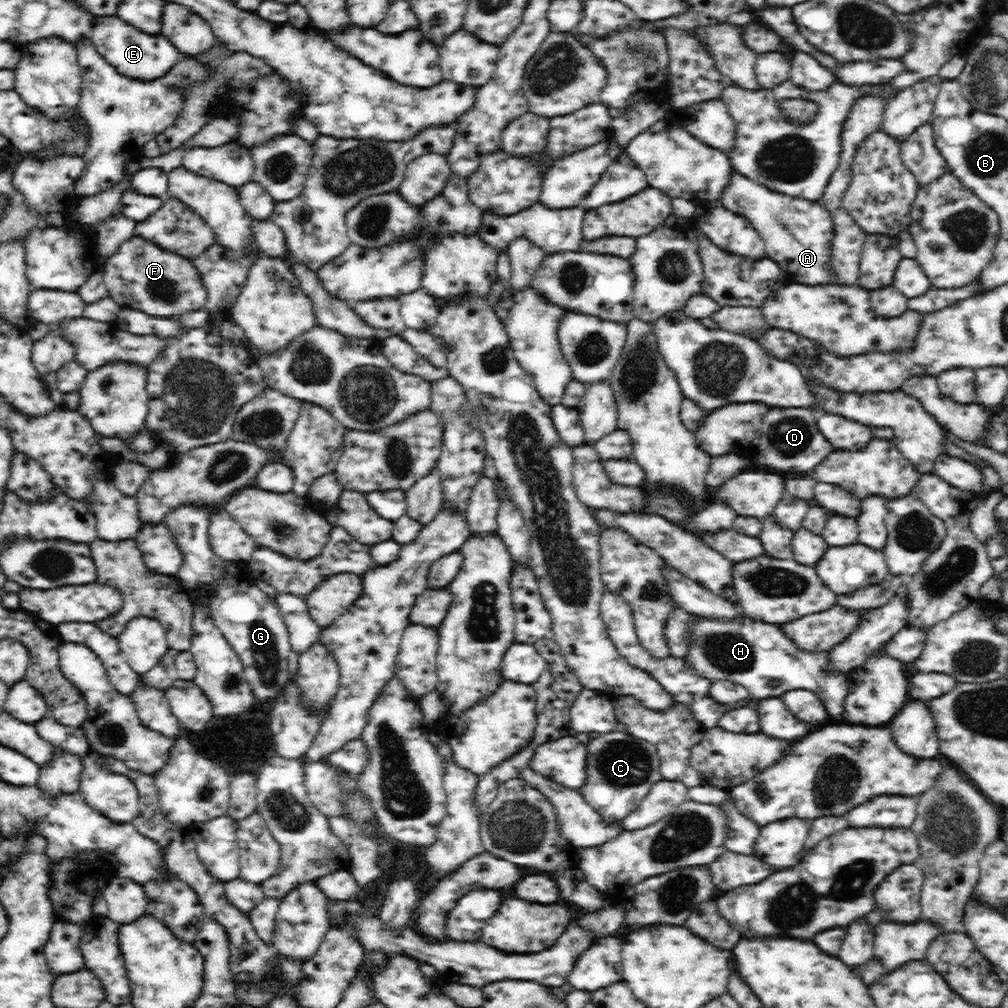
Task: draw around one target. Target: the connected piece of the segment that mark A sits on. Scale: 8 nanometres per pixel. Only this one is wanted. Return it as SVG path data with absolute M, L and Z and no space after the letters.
M735 172L730 187L718 198L722 207L742 215L764 239L768 258L780 265L782 276L788 283L805 285L827 285L832 282L830 273L830 240L832 240L832 219L817 201L794 198L761 186Z

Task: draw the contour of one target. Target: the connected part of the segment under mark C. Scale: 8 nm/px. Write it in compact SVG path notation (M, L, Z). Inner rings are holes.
M609 732L587 744L587 781L578 788L587 804L595 807L605 823L621 823L636 810L653 784L663 780L656 747L630 733Z

